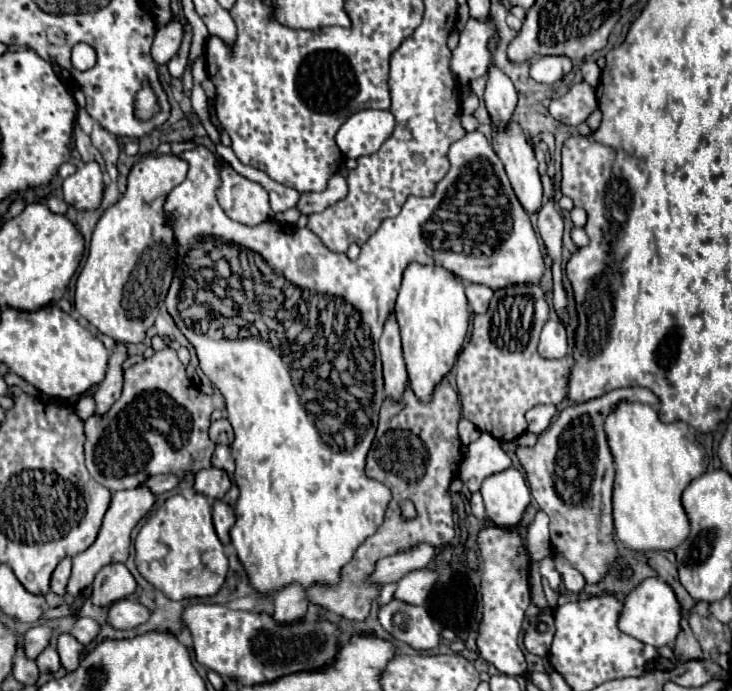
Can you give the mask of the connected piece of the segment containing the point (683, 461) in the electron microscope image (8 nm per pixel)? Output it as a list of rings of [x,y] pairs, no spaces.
[[[637,402],[617,404],[605,428],[615,458],[613,518],[619,540],[635,552],[675,550],[691,530],[681,494],[691,480],[705,472],[703,450],[689,438],[695,434],[683,422],[659,422],[655,408]]]

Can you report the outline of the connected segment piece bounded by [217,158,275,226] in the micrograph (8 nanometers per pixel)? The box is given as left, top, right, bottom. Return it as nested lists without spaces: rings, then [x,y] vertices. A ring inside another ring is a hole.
[[[217,158],[217,170],[221,178],[217,200],[229,218],[255,226],[275,216],[269,206],[269,194],[261,184],[243,178],[221,158]]]

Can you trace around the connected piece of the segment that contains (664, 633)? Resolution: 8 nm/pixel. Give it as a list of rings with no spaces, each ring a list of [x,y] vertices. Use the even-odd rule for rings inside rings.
[[[647,578],[643,580],[629,596],[623,600],[623,614],[619,618],[619,628],[641,640],[643,644],[661,648],[661,646],[673,646],[679,632],[681,632],[681,604],[671,590],[671,586],[659,578]]]

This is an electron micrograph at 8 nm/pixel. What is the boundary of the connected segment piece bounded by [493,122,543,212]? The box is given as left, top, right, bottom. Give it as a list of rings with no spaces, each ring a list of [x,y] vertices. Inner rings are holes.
[[[509,122],[507,132],[497,132],[493,128],[493,148],[505,164],[505,172],[519,202],[527,212],[535,212],[541,206],[541,178],[533,148],[525,140],[519,124]]]

